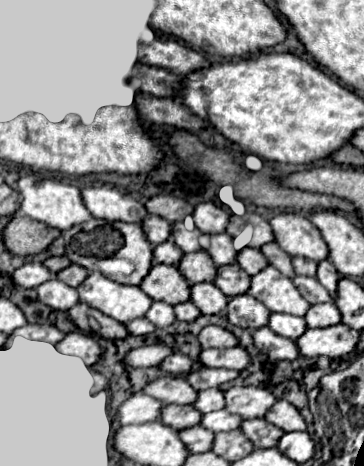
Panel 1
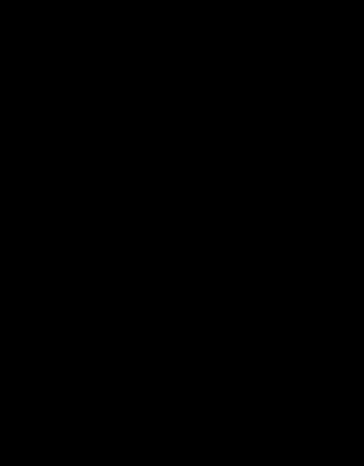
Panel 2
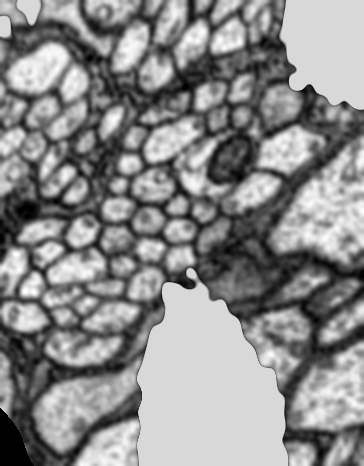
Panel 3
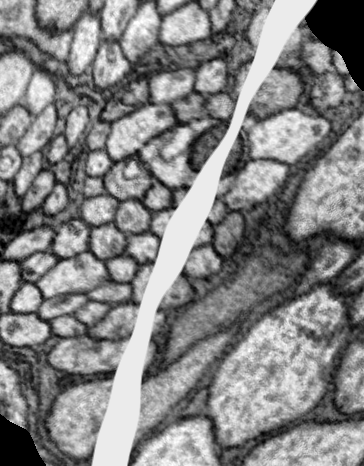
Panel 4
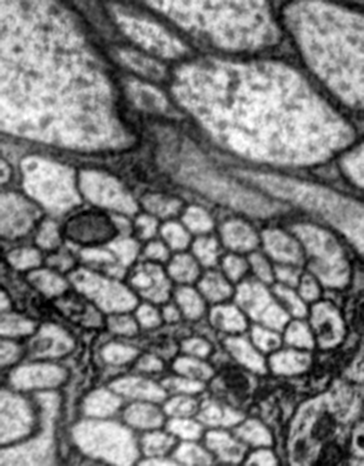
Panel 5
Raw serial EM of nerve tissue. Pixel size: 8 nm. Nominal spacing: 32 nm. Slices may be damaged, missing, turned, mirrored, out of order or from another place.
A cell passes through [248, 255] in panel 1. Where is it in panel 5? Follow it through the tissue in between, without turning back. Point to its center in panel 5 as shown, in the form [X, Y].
[232, 265]

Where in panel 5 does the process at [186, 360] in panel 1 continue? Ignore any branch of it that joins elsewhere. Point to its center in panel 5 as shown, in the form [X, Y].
[147, 362]

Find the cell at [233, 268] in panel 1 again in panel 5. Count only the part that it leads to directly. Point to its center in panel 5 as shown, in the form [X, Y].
[212, 284]

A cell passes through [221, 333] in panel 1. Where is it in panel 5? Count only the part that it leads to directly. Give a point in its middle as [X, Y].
[200, 347]

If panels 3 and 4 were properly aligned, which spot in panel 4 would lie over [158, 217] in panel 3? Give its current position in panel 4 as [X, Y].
[140, 215]

